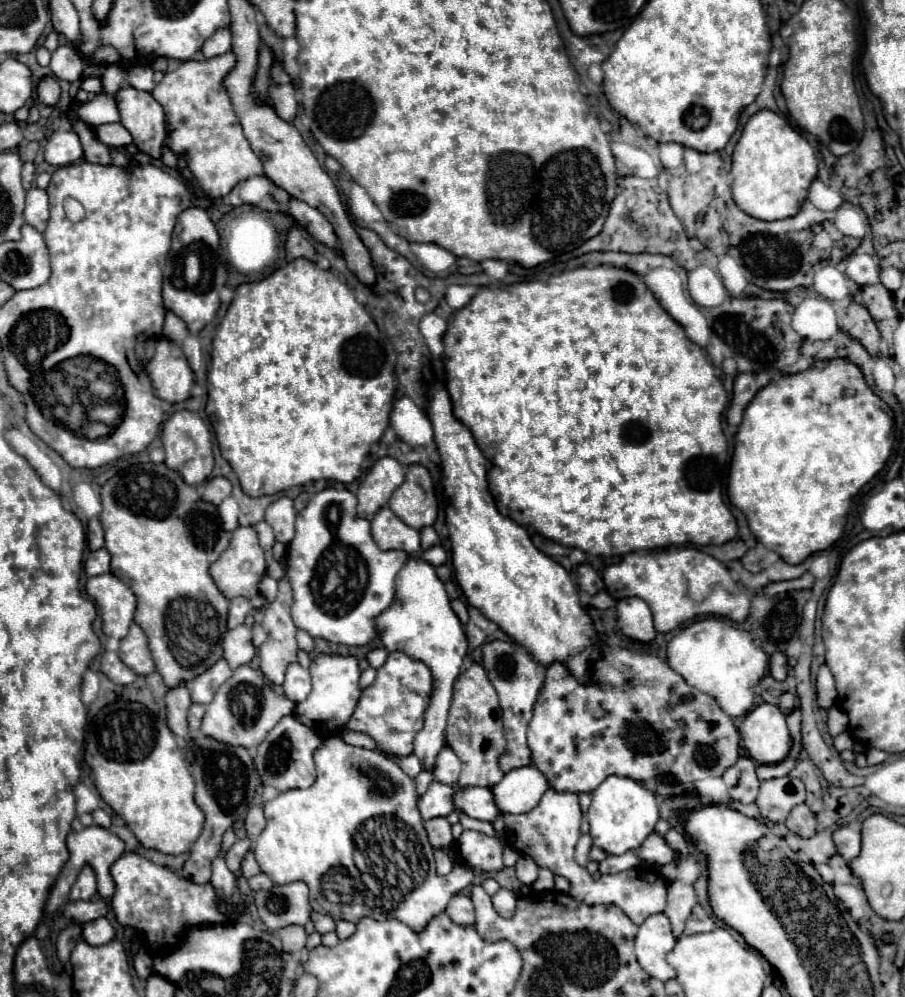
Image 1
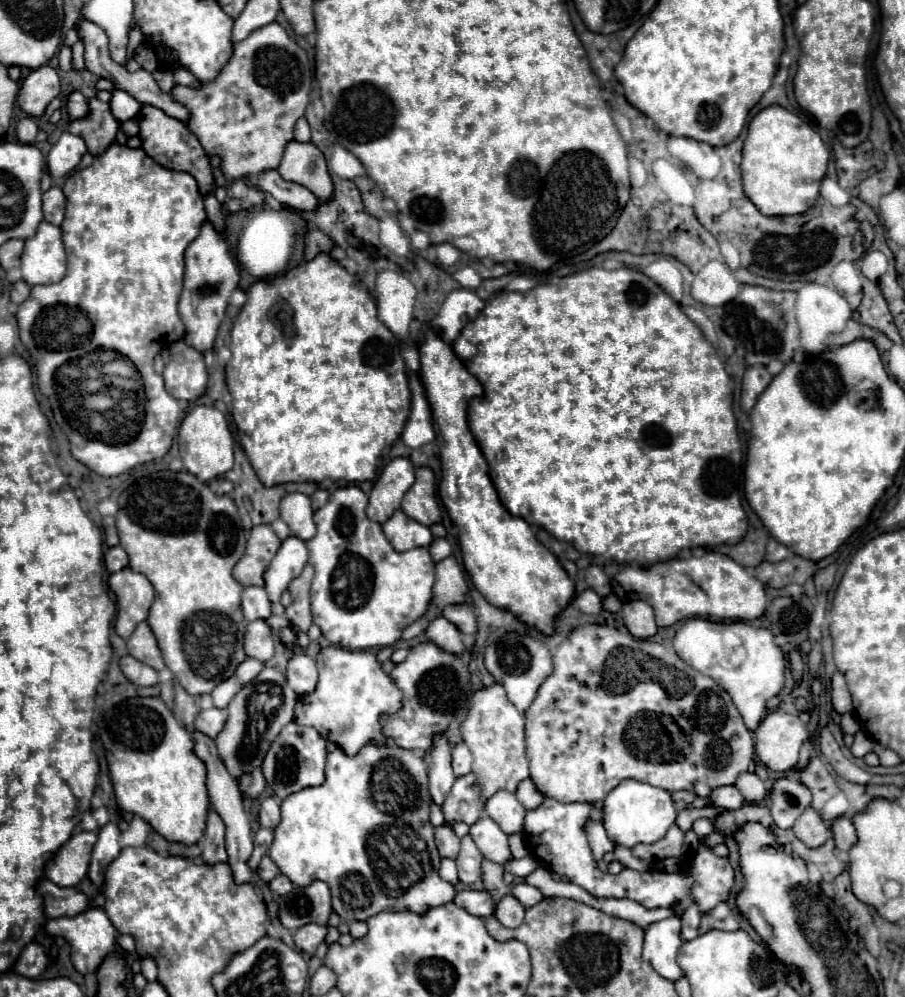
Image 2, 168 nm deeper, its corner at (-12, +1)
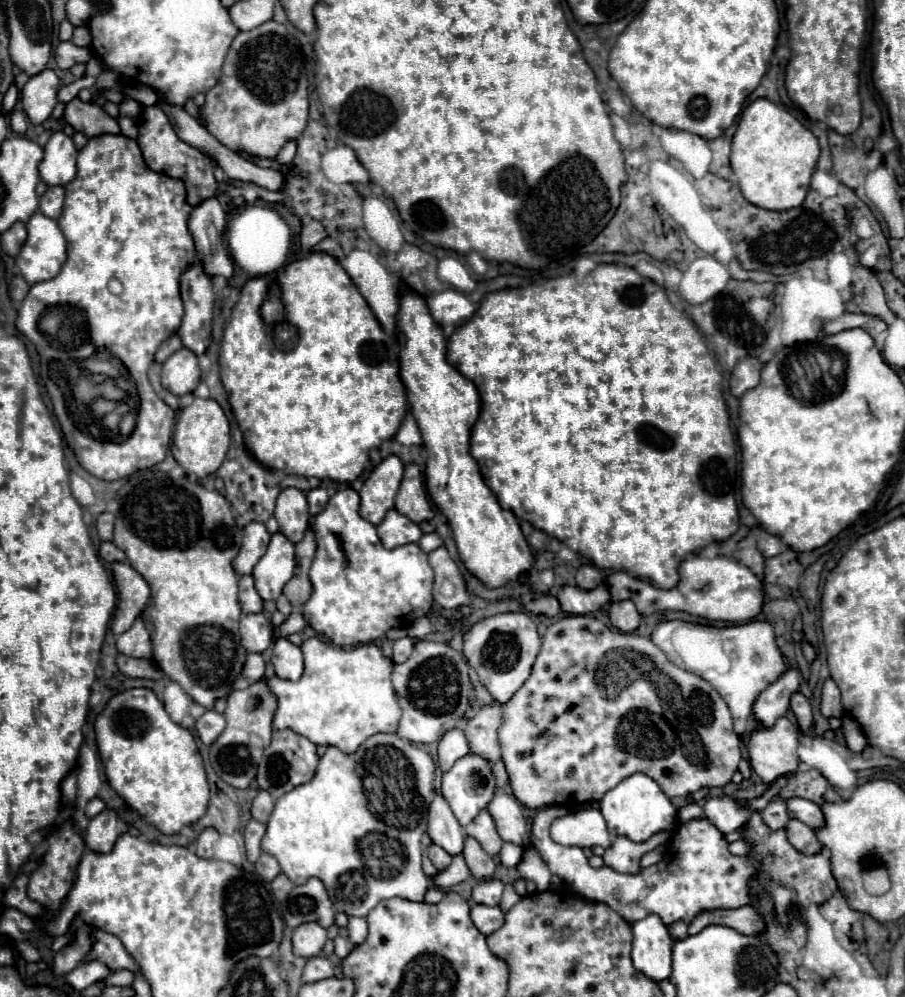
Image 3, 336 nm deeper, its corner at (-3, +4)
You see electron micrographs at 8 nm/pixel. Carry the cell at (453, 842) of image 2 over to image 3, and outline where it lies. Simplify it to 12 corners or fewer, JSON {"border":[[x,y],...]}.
{"border":[[442,847],[426,849],[430,861],[438,871],[450,865],[450,857]]}

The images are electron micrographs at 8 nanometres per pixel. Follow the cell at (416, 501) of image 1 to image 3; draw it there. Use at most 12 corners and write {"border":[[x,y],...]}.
{"border":[[406,465],[396,511],[414,523],[430,521],[424,479],[418,465]]}

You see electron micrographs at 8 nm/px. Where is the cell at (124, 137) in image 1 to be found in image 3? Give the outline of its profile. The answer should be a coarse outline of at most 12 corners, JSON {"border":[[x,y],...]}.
{"border":[[120,117],[122,135],[138,137],[138,127],[130,117]]}

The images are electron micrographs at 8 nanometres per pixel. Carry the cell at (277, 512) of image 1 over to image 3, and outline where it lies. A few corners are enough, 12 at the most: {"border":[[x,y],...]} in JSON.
{"border":[[282,489],[274,517],[280,533],[302,541],[308,503],[300,489]]}

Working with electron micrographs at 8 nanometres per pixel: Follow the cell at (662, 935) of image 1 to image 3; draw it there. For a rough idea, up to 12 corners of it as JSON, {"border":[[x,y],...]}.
{"border":[[660,917],[632,925],[632,963],[654,981],[672,973],[672,937]]}

